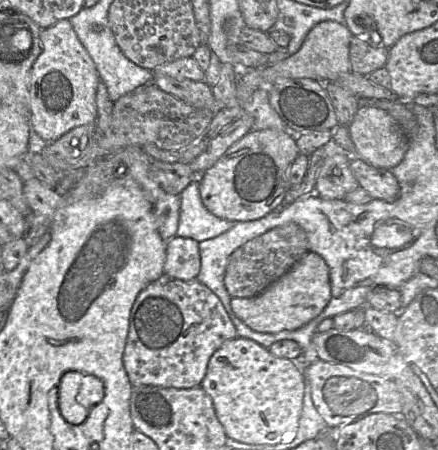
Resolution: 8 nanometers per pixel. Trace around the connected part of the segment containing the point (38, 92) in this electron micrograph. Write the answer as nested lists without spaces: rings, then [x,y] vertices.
[[[69,19],[42,29],[42,53],[30,72],[29,105],[33,130],[45,142],[54,142],[70,130],[94,124],[96,93],[101,81],[96,65],[79,40]]]

